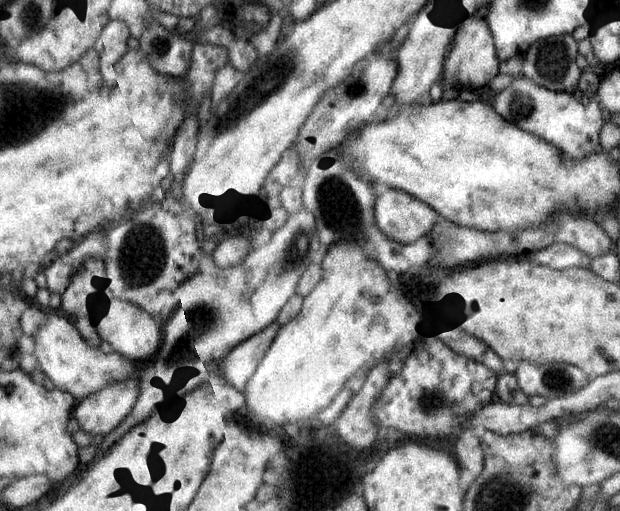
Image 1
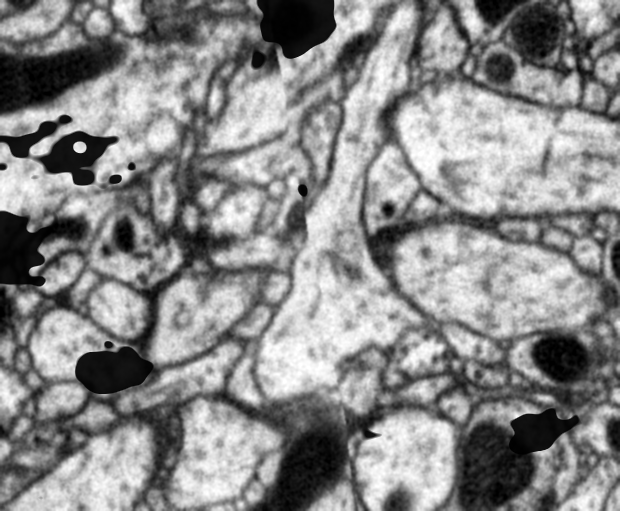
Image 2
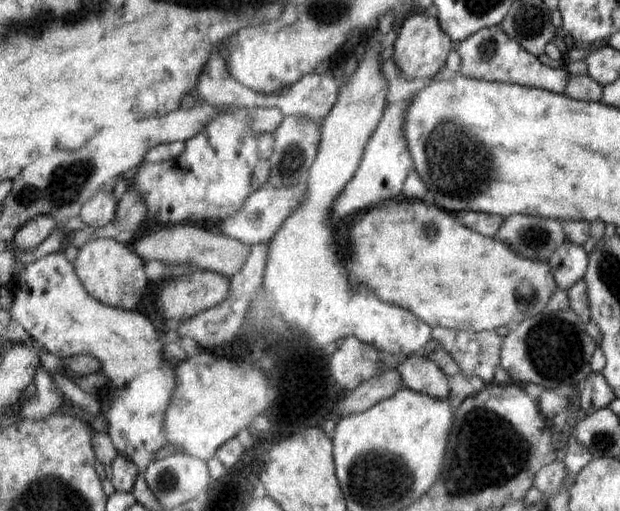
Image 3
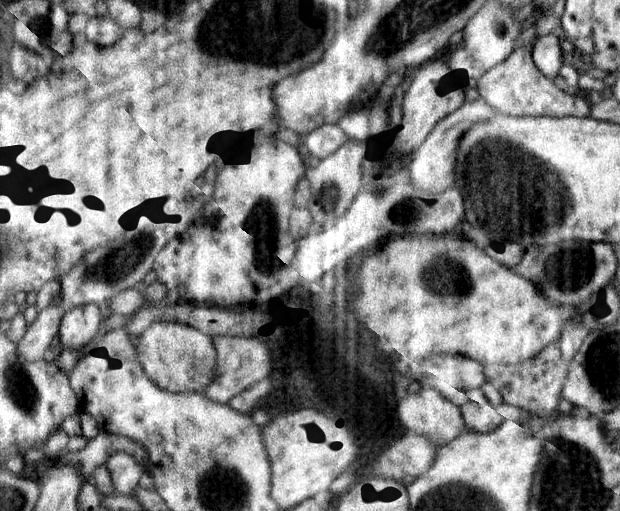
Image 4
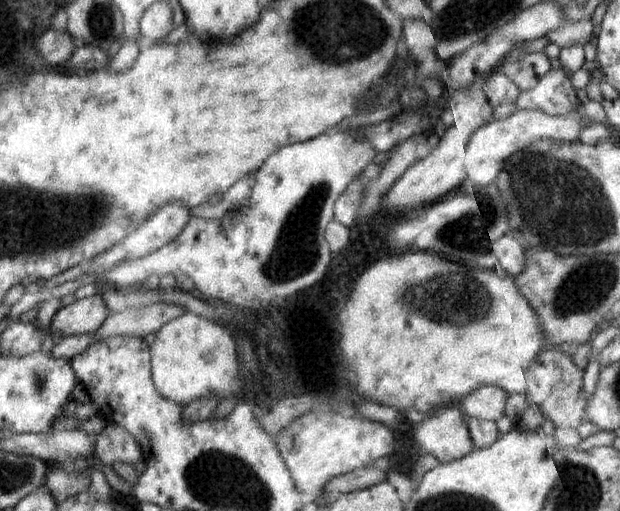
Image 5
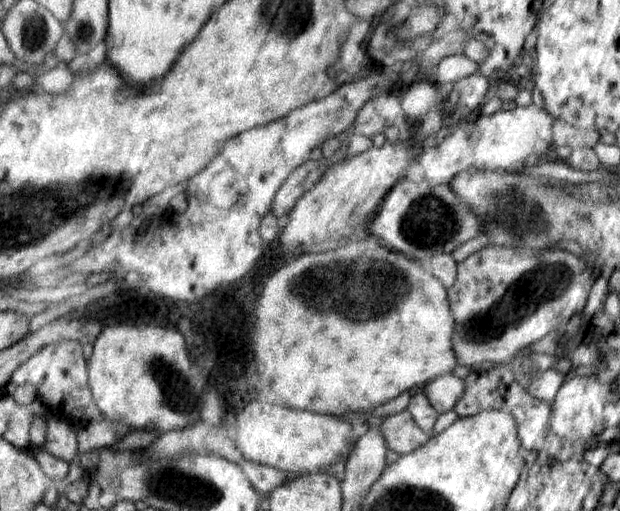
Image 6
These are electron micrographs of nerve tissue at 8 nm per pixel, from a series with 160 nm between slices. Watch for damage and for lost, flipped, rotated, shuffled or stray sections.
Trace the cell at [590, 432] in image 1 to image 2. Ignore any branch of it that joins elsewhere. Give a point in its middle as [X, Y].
[609, 431]

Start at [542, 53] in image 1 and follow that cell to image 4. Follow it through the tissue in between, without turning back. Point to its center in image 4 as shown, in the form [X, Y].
[546, 52]

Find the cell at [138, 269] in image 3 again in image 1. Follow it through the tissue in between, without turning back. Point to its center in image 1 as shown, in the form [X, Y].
[132, 333]

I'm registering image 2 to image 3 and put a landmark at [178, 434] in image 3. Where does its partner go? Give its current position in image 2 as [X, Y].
[212, 478]

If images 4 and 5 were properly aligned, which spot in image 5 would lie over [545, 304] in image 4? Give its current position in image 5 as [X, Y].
[555, 319]

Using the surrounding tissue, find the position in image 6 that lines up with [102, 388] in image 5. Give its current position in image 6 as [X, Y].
[35, 389]

